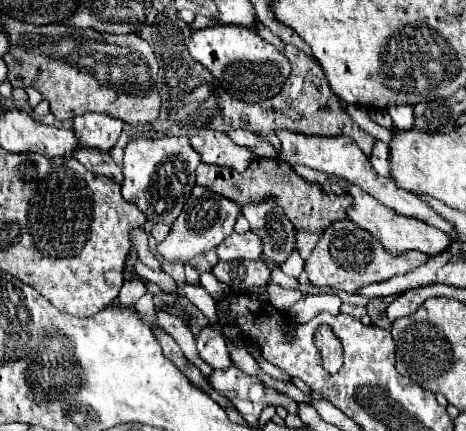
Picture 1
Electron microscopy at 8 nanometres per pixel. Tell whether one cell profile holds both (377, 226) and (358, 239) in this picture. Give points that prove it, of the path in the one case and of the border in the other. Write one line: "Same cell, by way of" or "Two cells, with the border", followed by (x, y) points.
Two cells, with the border (348, 218), (358, 228), (369, 232), (370, 236), (373, 236), (374, 240), (377, 240), (378, 244), (390, 256), (398, 257), (415, 250), (429, 257)

